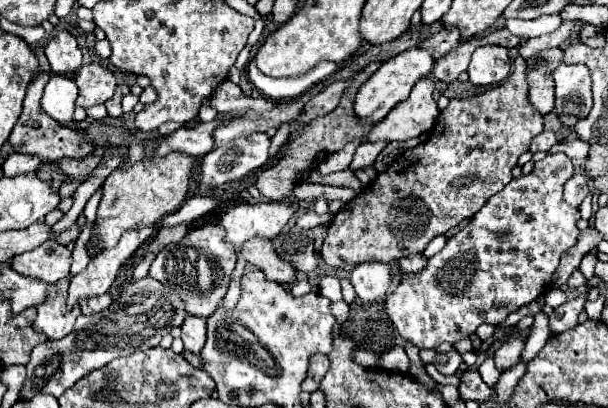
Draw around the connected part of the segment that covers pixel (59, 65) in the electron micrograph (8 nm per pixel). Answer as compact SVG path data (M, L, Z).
M59 33L45 47L51 71L57 75L73 75L83 65L83 53L71 33Z

